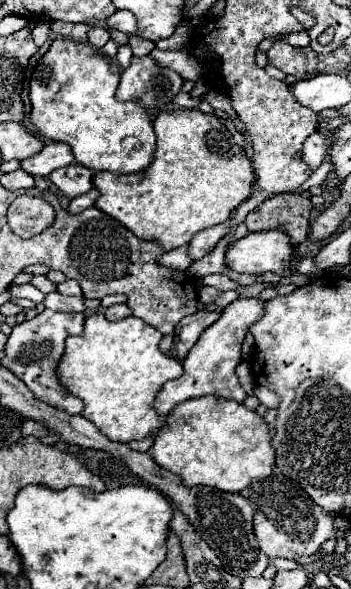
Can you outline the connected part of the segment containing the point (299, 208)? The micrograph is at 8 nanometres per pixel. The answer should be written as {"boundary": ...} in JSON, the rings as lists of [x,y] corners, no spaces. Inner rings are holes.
{"boundary":[[[276,193],[266,201],[262,201],[246,217],[244,223],[248,231],[270,229],[282,223],[292,245],[298,245],[306,241],[306,229],[308,229],[312,211],[314,211],[314,205],[308,197],[302,197],[300,193]]]}

